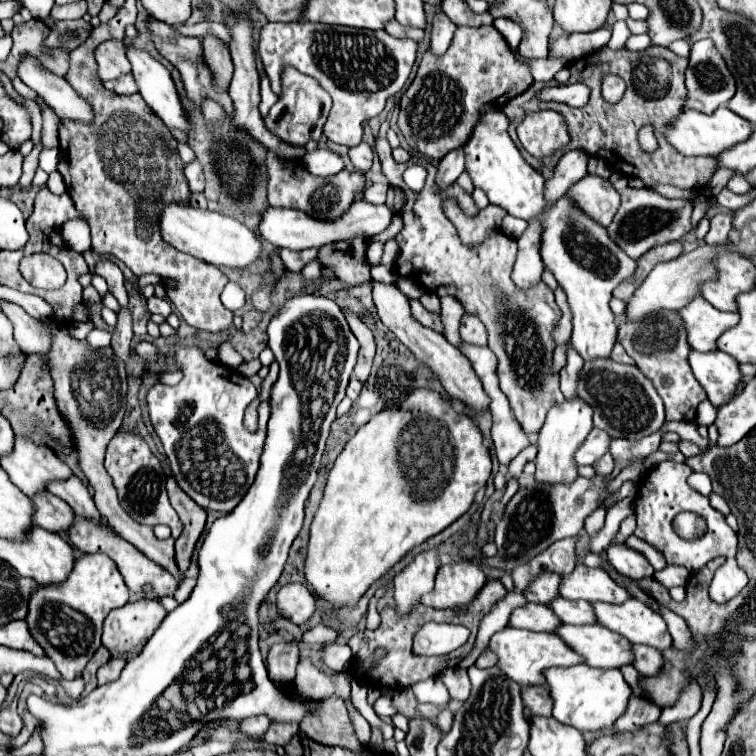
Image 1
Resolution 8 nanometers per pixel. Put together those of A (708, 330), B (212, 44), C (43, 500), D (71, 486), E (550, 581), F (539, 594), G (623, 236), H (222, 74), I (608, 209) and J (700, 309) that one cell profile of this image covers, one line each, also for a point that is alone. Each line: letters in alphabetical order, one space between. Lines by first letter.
A J
B H
C
D
E F
G
I

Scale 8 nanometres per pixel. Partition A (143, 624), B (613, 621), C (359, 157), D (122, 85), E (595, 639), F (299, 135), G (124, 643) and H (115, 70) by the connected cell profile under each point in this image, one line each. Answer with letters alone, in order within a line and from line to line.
A G
B
C
D
E
F
H

